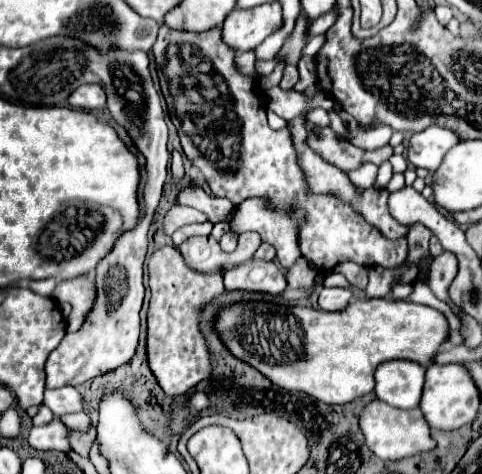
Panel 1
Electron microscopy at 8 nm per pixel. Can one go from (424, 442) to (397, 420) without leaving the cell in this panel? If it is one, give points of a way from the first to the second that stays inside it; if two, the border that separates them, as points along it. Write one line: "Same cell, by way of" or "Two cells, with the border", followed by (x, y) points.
Same cell, by way of (406, 436)

